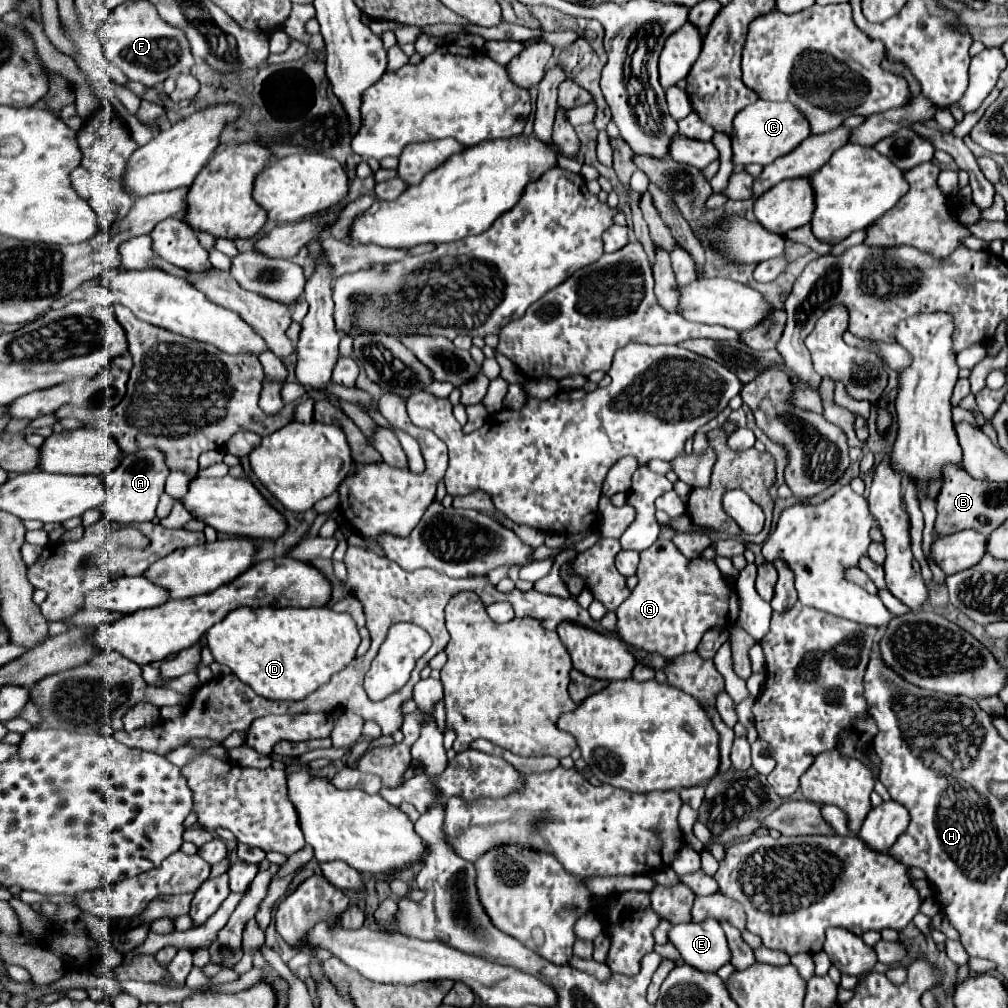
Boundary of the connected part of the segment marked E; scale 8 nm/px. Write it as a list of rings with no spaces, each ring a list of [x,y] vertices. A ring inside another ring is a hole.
[[[713,918],[671,926],[669,942],[679,950],[687,964],[701,972],[717,972],[717,968],[731,958],[725,934]]]

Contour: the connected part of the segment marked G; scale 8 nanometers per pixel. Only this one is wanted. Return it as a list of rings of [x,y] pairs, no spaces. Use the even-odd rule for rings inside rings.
[[[659,538],[641,552],[637,578],[639,584],[631,596],[615,610],[617,634],[637,650],[673,658],[683,652],[693,652],[705,630],[737,624],[739,596],[719,572],[715,560],[689,560],[671,540]]]

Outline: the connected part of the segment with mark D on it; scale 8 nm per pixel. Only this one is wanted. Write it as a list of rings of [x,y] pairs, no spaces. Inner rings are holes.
[[[329,606],[321,608],[235,608],[221,622],[211,626],[205,634],[207,648],[219,664],[225,664],[233,674],[249,684],[259,696],[269,700],[303,700],[321,684],[329,682],[333,674],[351,664],[361,642],[357,626],[349,614],[333,612]]]

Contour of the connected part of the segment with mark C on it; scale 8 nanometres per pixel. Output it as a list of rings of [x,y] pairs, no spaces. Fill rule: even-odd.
[[[757,100],[755,104],[743,108],[733,120],[733,162],[767,166],[779,156],[789,154],[809,136],[809,122],[805,120],[803,112],[797,112],[797,108],[793,108],[793,104]]]

